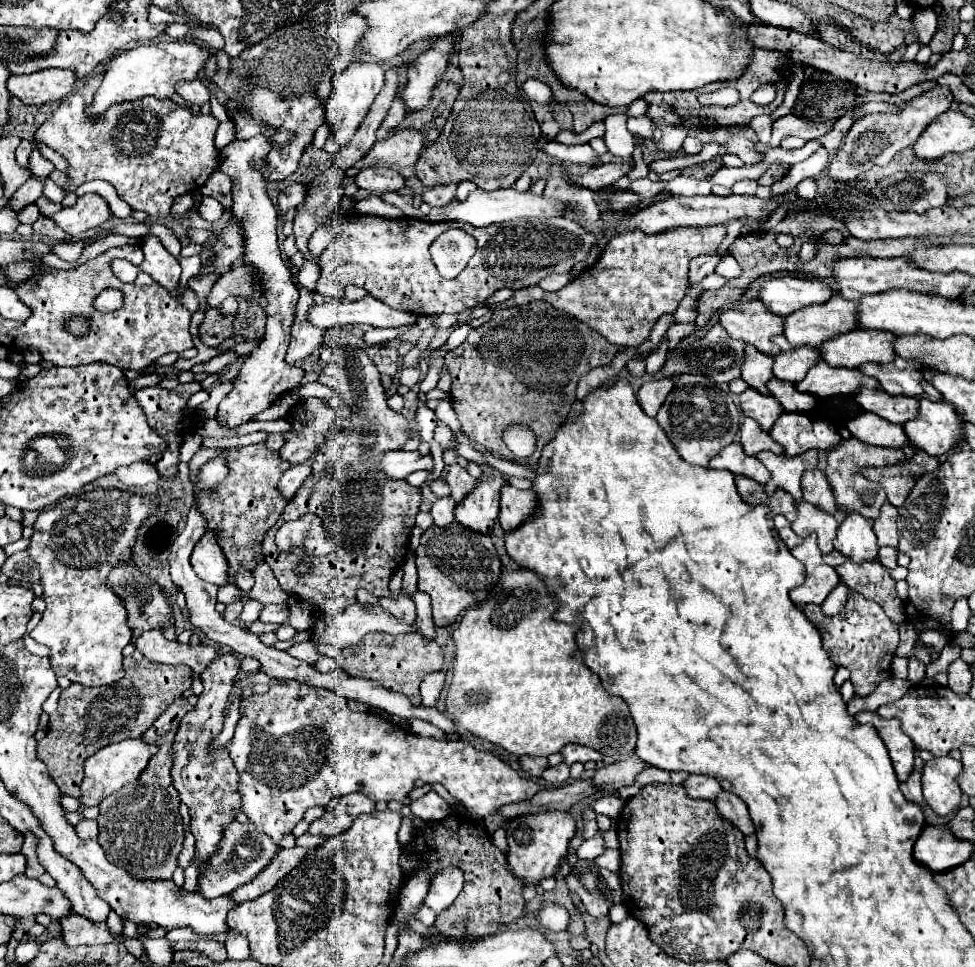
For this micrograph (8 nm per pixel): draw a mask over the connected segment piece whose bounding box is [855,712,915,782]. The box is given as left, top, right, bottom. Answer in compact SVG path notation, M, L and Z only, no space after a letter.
M859 712L855 716L859 724L873 724L885 742L889 756L893 760L893 768L897 772L899 782L905 782L913 772L913 758L915 758L915 746L913 740L901 730L899 720L883 720L875 712Z

